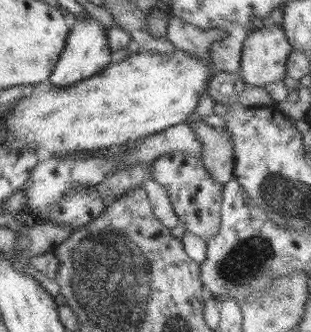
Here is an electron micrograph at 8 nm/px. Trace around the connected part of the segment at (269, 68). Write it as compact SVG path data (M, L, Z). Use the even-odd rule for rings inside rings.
M266 21L262 28L256 29L244 40L242 47L241 75L242 79L252 87L262 87L268 83L278 83L286 79L286 61L293 51L284 29L280 25L272 25Z

